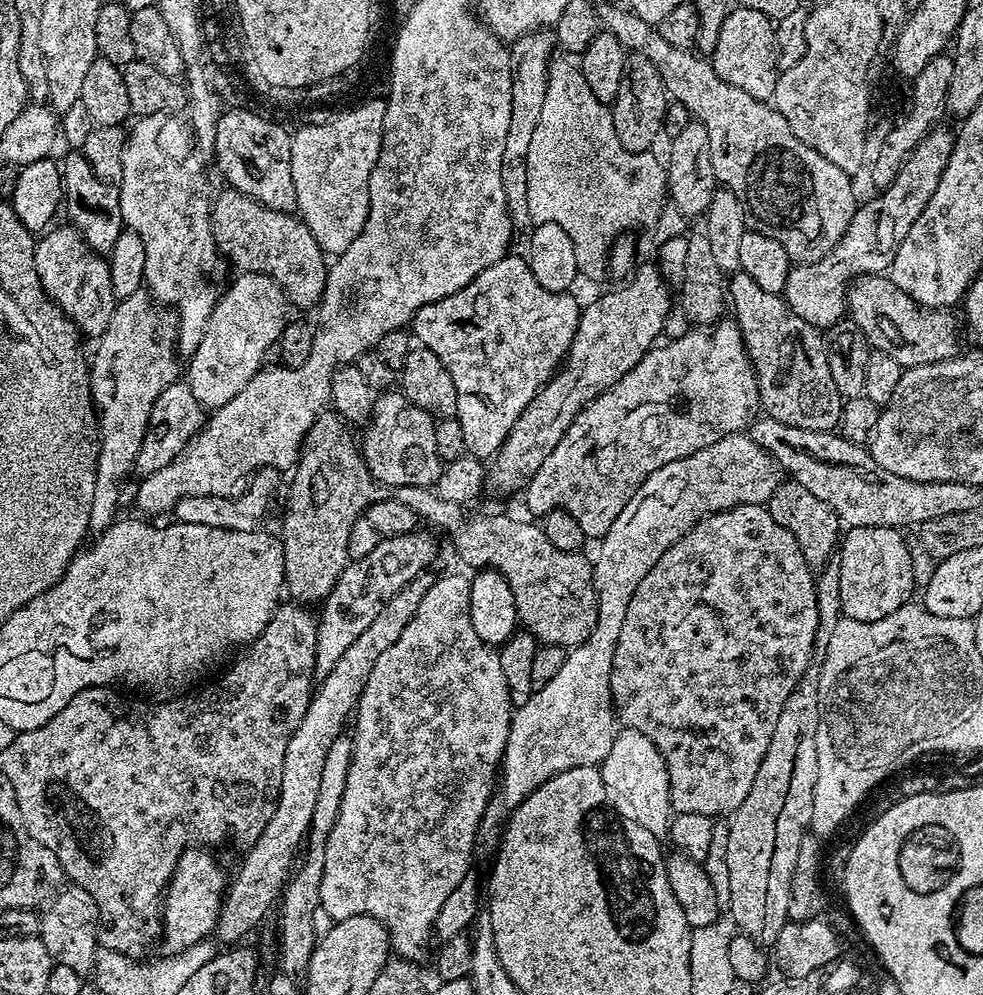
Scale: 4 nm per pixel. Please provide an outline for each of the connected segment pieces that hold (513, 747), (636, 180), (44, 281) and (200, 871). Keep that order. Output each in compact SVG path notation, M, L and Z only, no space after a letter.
M748 434L723 436L718 442L706 446L686 458L675 460L666 466L662 466L658 470L654 470L654 474L650 474L646 478L646 482L642 482L642 486L630 498L630 502L626 502L626 506L622 506L622 514L618 514L618 518L614 518L614 526L610 526L610 530L606 530L606 534L599 541L600 553L594 556L594 563L592 565L594 594L597 600L597 622L594 623L594 628L591 630L590 636L568 652L566 662L562 662L562 670L558 670L558 674L554 674L554 678L550 678L550 682L546 682L546 686L535 689L535 691L528 696L526 706L517 708L512 713L512 725L510 726L510 734L508 735L504 759L502 761L502 792L504 788L505 805L503 804L503 807L505 809L508 807L508 810L515 810L531 792L538 790L538 786L542 786L550 778L554 778L558 774L562 774L566 770L577 768L578 766L590 766L591 764L599 766L602 764L603 759L606 758L610 751L611 742L618 731L617 725L614 723L612 691L610 690L610 674L612 673L612 663L614 662L614 650L618 646L618 633L622 630L622 622L626 622L626 606L630 606L630 598L634 598L634 590L638 590L638 582L642 582L642 578L646 578L646 574L650 574L650 570L654 570L654 562L658 562L658 558L662 558L662 554L666 554L666 550L670 550L670 546L674 546L674 542L678 542L678 538L685 536L702 517L709 516L712 512L721 512L727 508L733 508L739 504L767 505L768 499L771 498L774 490L781 482L782 473L780 465L777 464L768 453L761 450L759 446L752 441L751 435Z
M560 58L553 59L548 65L548 81L546 82L546 96L542 98L542 112L538 114L538 126L534 126L534 138L530 138L530 152L526 154L526 166L522 170L524 176L524 200L528 203L528 216L532 219L533 225L542 223L553 223L562 226L566 230L566 235L573 243L574 259L577 262L577 270L581 277L588 280L600 280L608 272L608 251L612 249L612 243L618 237L625 235L628 228L636 228L639 224L652 224L656 220L656 215L660 212L660 207L666 204L666 193L668 190L668 173L665 165L656 156L652 156L651 151L631 152L626 150L618 142L618 134L614 134L614 122L609 105L600 104L588 86L586 78L580 73L579 67L572 64L571 59Z
M49 227L36 240L36 279L44 287L45 297L49 301L53 300L73 320L71 323L77 333L85 332L86 335L92 336L91 338L99 338L106 330L106 325L110 323L110 314L114 314L118 303L112 293L108 261L92 251L77 228L56 227Z
M204 846L187 848L180 855L172 879L162 897L162 936L164 956L173 956L195 943L209 939L216 931L219 912L226 893L224 868Z

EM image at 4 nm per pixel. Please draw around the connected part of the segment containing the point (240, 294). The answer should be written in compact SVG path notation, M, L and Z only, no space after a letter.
M246 272L237 277L228 289L225 287L221 291L210 314L210 322L206 322L202 342L198 342L198 350L194 350L187 361L188 368L186 364L187 384L204 410L221 408L226 402L230 402L230 398L234 398L234 394L238 394L238 390L242 390L242 386L246 386L250 378L254 378L254 374L265 363L264 355L267 354L268 347L271 349L277 343L286 323L284 291L270 277L263 276L261 272Z

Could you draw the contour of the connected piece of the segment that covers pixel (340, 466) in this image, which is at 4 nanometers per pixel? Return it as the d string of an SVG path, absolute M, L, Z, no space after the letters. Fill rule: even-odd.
M325 410L320 413L320 415L316 416L315 422L311 424L311 427L304 435L303 442L300 444L300 452L299 458L293 467L292 473L292 482L290 484L290 488L288 490L288 498L286 500L286 510L284 512L284 516L282 518L282 524L280 526L280 532L278 531L278 539L280 545L283 548L283 568L284 568L284 581L285 581L285 589L288 595L288 592L291 596L289 596L295 603L299 603L304 606L312 606L312 603L316 602L316 604L321 603L325 597L328 596L330 590L333 589L334 585L338 578L341 576L342 570L349 562L349 557L347 554L347 546L348 546L348 534L350 534L350 528L352 528L352 524L354 524L355 520L358 517L361 517L368 509L369 505L375 504L377 500L381 499L382 492L379 488L379 485L372 477L372 473L369 468L365 466L363 453L359 451L352 444L352 440L348 433L344 432L345 423L343 419L332 410Z

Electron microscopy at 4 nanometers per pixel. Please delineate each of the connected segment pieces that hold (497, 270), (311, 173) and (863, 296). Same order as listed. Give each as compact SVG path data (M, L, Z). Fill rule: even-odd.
M509 254L504 256L498 262L494 262L486 270L482 270L482 274L478 274L464 288L460 288L454 294L450 294L446 298L442 298L438 302L430 302L426 306L422 306L416 313L412 315L410 321L410 332L413 337L418 339L419 347L428 348L442 362L442 366L446 366L446 370L450 374L450 378L454 378L454 390L456 391L456 415L455 419L462 426L462 438L464 439L464 451L467 455L477 458L491 458L500 451L502 442L506 438L506 434L510 430L510 426L514 426L514 422L518 422L518 414L522 414L522 410L526 410L526 406L534 398L534 394L538 394L538 390L542 390L542 386L548 382L548 379L555 374L557 368L560 367L565 352L568 351L570 342L574 338L574 330L580 321L582 308L572 294L565 292L548 292L535 281L532 272L528 267L527 259L523 255L515 256Z
M371 104L358 112L349 107L333 120L308 124L291 133L290 174L294 178L298 216L329 257L344 252L366 226L370 174L382 150L383 125L380 104Z
M865 274L851 281L848 290L847 315L862 330L869 345L882 354L890 354L901 369L937 364L958 356L960 328L944 310L924 311L900 287L884 274Z

